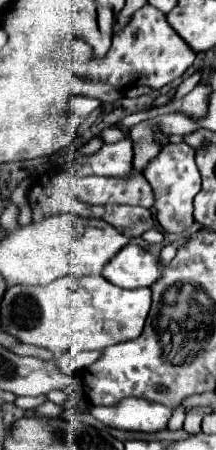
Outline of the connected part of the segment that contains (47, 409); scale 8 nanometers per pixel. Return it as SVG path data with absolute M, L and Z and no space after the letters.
M45 401L43 405L39 405L39 407L35 409L35 413L37 413L39 417L59 417L61 411L63 411L63 407L61 407L61 405L55 405L55 403L51 403L51 401Z

